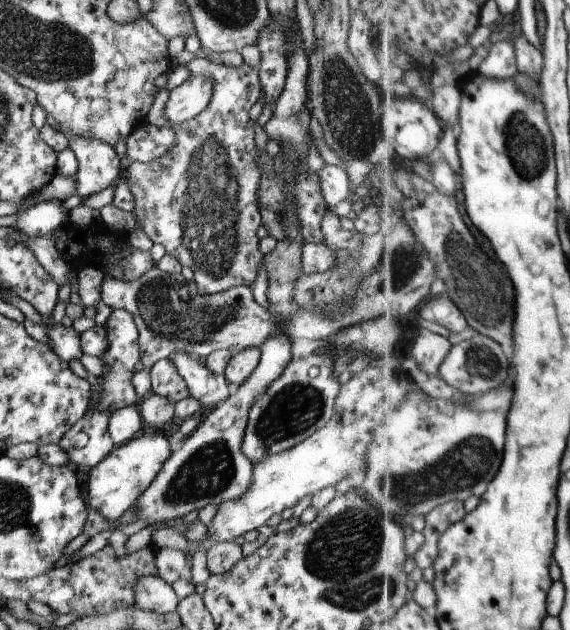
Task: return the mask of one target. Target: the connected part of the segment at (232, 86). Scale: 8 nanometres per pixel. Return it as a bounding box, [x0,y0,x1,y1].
[124,58,263,294]

